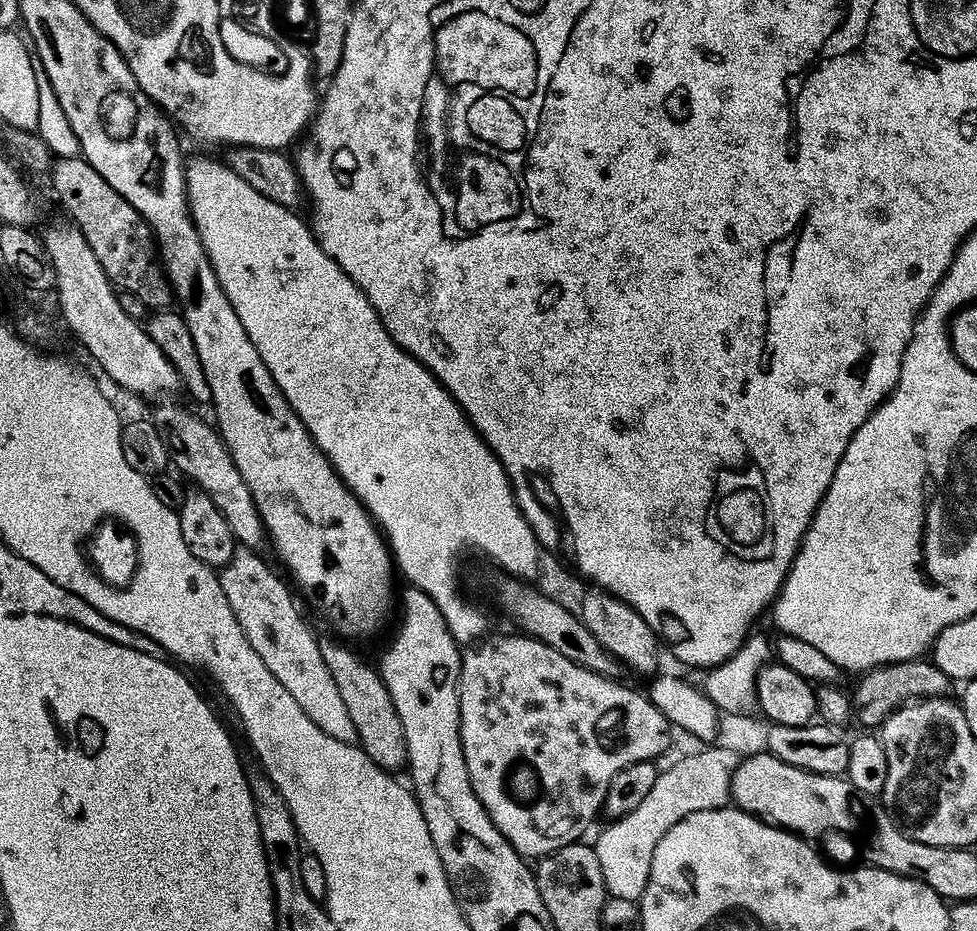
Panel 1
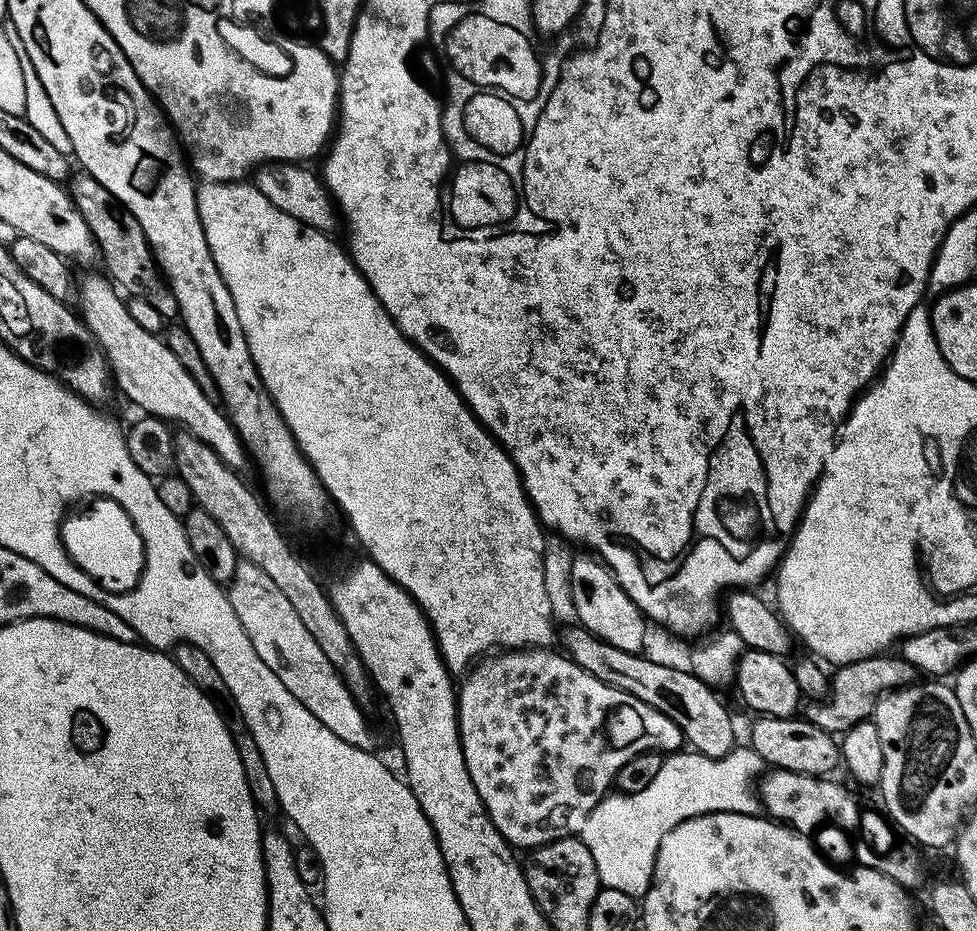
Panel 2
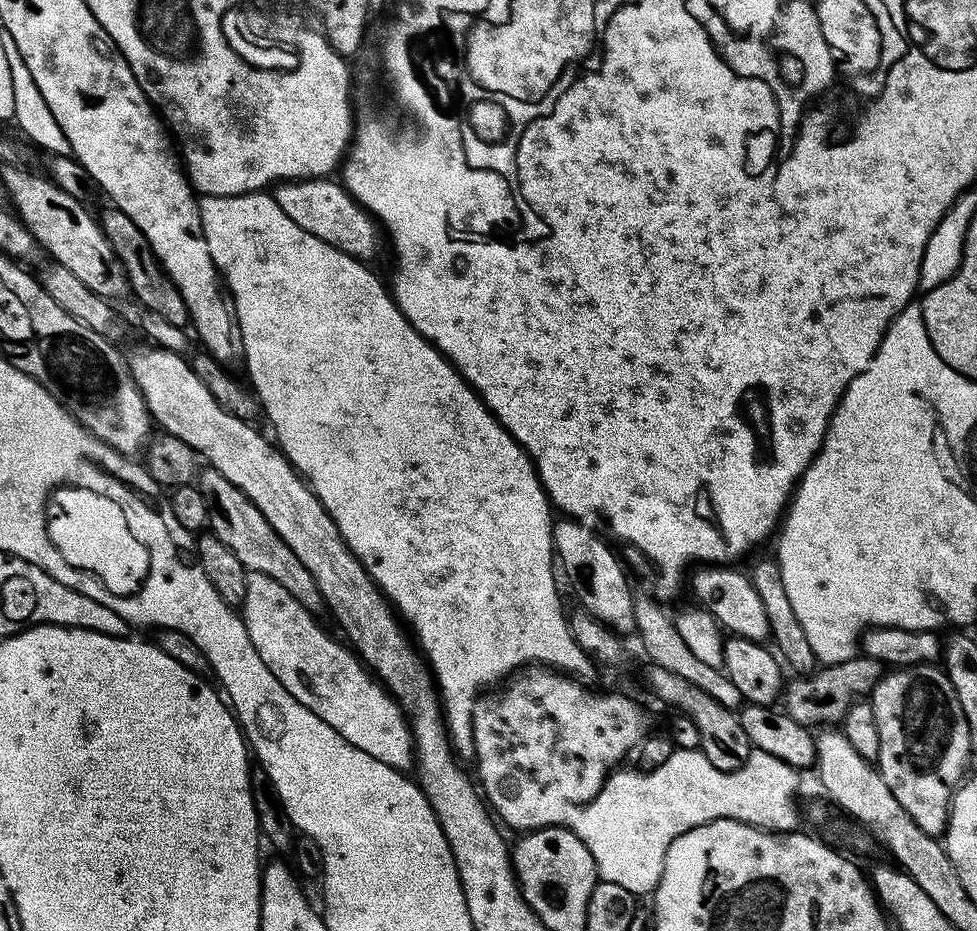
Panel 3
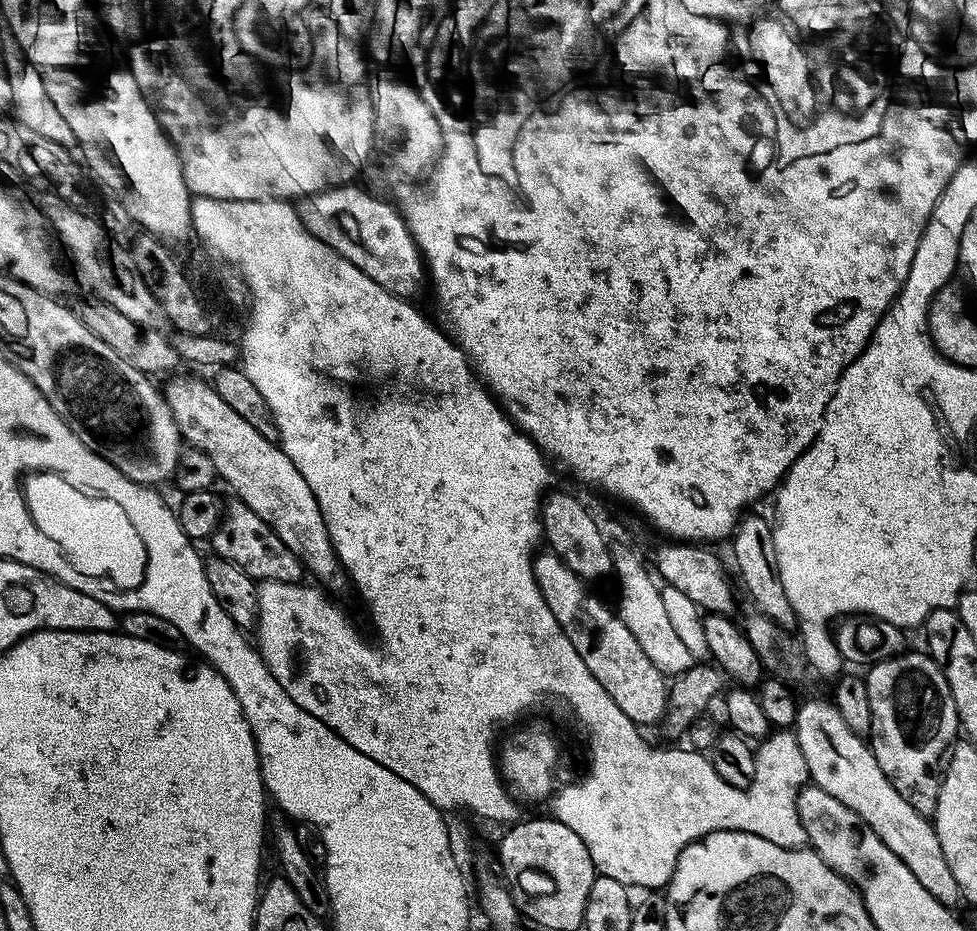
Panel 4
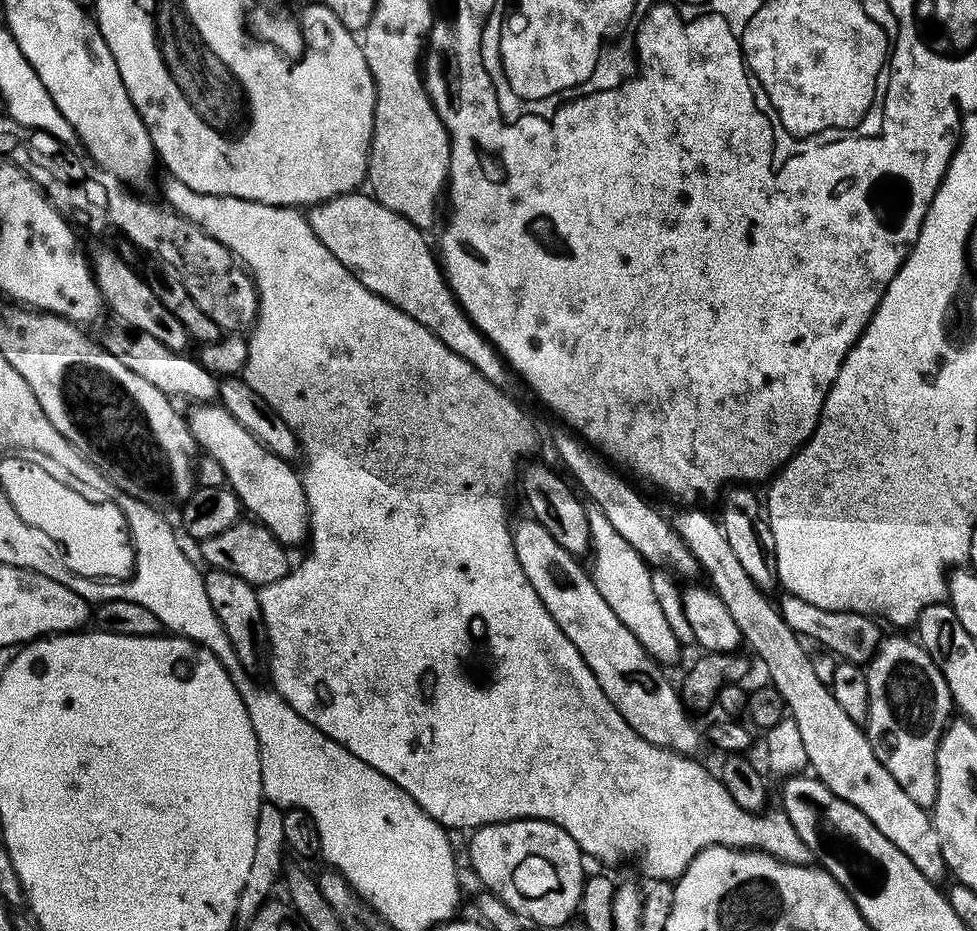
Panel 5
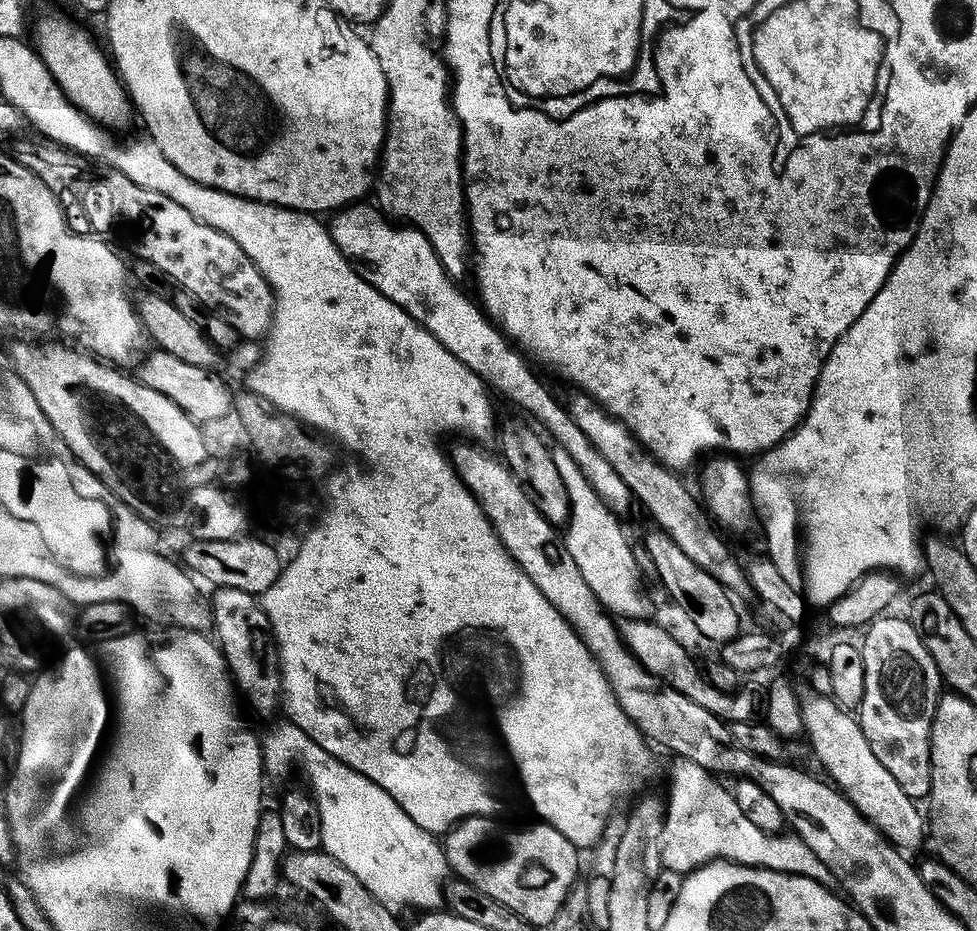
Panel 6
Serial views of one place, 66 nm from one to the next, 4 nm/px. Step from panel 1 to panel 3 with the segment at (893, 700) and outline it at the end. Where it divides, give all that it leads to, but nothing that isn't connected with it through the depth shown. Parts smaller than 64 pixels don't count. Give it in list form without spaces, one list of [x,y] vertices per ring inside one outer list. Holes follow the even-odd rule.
[[[863,654],[852,656],[846,662],[821,667],[811,675],[797,675],[789,684],[787,681],[783,689],[782,710],[787,716],[794,718],[794,722],[805,726],[813,726],[812,724],[818,724],[817,726],[839,725],[852,705],[871,693],[872,687],[880,681],[881,675],[880,661]]]

